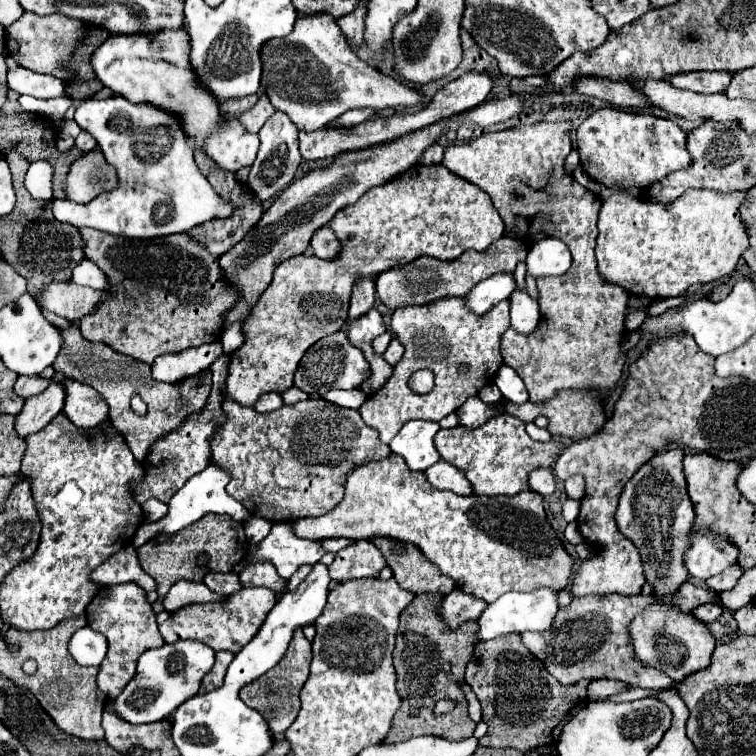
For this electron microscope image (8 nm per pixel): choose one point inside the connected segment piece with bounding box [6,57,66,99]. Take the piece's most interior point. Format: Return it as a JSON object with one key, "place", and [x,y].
{"place":[40,86]}

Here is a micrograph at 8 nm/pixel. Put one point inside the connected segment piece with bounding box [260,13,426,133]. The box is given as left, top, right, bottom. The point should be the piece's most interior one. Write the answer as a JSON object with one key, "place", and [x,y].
{"place":[311,74]}

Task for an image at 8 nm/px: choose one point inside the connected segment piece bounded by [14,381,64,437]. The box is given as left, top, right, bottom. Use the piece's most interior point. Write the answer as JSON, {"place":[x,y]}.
{"place":[41,409]}

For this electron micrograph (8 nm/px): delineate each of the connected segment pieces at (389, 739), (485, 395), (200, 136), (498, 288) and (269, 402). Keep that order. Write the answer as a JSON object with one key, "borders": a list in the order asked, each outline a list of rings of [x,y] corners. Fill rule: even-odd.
{"borders":[[[[416,595],[414,601],[400,615],[400,627],[396,633],[394,649],[394,667],[398,673],[396,685],[402,697],[402,705],[394,715],[392,729],[386,735],[384,743],[398,743],[416,735],[434,735],[448,741],[460,741],[472,737],[474,733],[476,723],[468,717],[468,703],[456,681],[464,677],[464,669],[472,657],[476,621],[466,621],[460,625],[460,629],[450,629],[438,613],[440,605],[442,595]],[[444,663],[454,667],[450,675],[444,673]],[[442,697],[456,699],[460,707],[454,709],[454,713],[448,713],[448,717],[434,717],[434,701]]],[[[490,383],[478,392],[478,397],[486,404],[495,404],[502,398],[502,394],[494,383]]],[[[186,29],[162,31],[152,35],[110,35],[90,57],[90,65],[96,77],[110,87],[116,95],[130,99],[132,103],[152,103],[174,111],[186,129],[186,135],[194,139],[196,149],[204,149],[220,167],[238,171],[240,167],[252,165],[258,153],[258,135],[248,135],[240,121],[222,121],[214,97],[198,89],[194,73],[188,63],[190,37]]],[[[500,273],[498,277],[490,277],[490,279],[474,285],[474,287],[464,295],[464,299],[466,299],[464,303],[466,303],[468,311],[472,311],[474,315],[484,315],[484,313],[488,313],[494,305],[498,305],[500,301],[508,299],[514,289],[516,289],[514,275]]],[[[266,393],[266,395],[262,395],[262,397],[258,399],[258,403],[254,405],[254,409],[260,411],[260,413],[266,413],[266,411],[276,411],[276,409],[280,409],[282,405],[284,405],[284,401],[282,401],[280,393]]]]}

